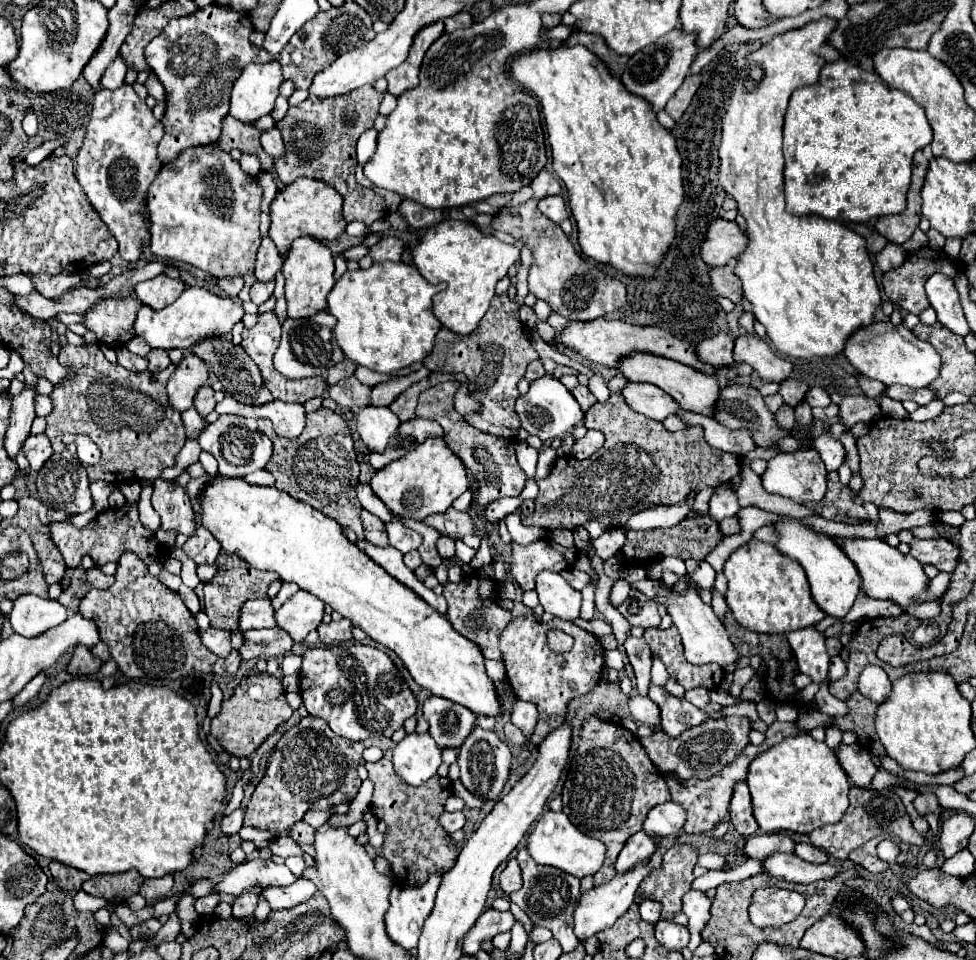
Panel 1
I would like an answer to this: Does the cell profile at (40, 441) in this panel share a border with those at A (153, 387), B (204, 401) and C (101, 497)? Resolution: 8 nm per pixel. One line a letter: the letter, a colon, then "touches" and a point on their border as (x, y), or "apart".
A: touches (49, 441)
B: apart
C: apart

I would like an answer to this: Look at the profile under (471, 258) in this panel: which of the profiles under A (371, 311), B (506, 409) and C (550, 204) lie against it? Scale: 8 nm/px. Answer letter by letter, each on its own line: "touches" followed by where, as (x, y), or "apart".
A: touches (433, 308)
B: touches (475, 326)
C: apart

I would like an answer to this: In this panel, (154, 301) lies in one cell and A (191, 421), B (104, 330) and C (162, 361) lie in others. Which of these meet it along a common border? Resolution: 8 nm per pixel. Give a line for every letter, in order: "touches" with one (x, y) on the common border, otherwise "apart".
A: apart
B: touches (137, 297)
C: apart

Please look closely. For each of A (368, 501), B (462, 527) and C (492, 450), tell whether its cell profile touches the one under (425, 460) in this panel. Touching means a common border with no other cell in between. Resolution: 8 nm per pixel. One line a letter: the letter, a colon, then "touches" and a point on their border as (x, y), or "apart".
A: touches (381, 500)
B: touches (437, 513)
C: touches (459, 457)

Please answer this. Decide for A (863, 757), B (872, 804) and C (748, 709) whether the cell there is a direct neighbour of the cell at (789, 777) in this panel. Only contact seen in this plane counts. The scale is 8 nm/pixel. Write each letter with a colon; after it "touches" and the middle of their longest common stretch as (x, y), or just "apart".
A: touches (842, 768)
B: touches (841, 816)
C: apart

